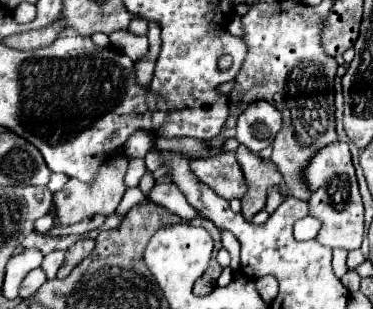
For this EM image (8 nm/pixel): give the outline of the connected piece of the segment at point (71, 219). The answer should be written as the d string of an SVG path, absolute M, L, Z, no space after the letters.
M117 157L117 159L111 159L105 165L101 165L99 175L97 175L97 183L93 183L93 185L87 185L87 183L77 181L77 179L69 179L67 185L53 195L53 201L57 205L59 223L61 225L73 225L77 221L91 217L91 215L97 215L97 213L111 215L115 211L115 207L119 205L125 189L127 189L125 185L121 185L121 177L125 177L125 171L127 171L127 159Z

